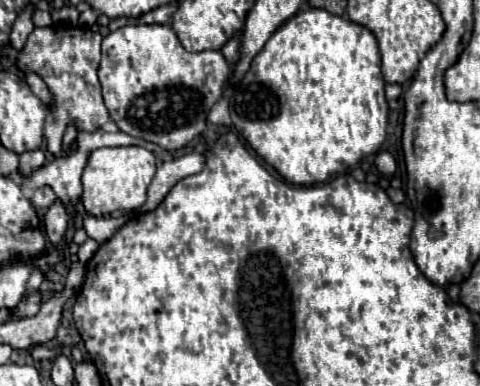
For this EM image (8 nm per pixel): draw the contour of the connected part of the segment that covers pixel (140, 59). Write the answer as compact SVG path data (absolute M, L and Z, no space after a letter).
M160 23L124 25L118 31L104 37L102 61L98 69L102 95L106 97L104 103L110 111L112 121L120 127L120 131L132 137L140 137L144 141L152 141L168 151L184 147L204 131L206 115L210 107L220 99L228 73L230 73L228 61L218 49L190 53L180 45L174 29L170 25L160 25Z

